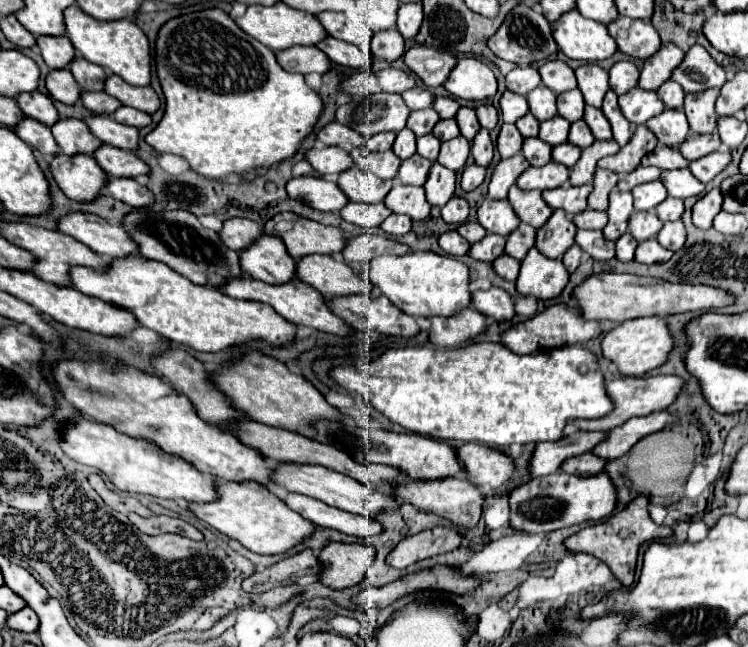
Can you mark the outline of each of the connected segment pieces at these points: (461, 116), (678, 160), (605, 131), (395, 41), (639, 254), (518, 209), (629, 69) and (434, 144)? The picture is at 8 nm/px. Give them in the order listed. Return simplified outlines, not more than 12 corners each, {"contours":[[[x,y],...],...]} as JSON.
{"contours":[[[460,107],[456,121],[470,141],[480,129],[472,107]],[[656,145],[642,165],[680,169],[690,163],[676,147]],[[586,105],[584,121],[594,139],[610,139],[610,125],[600,109]],[[398,29],[374,33],[372,53],[384,61],[404,55]],[[646,239],[636,247],[636,261],[664,263],[672,251]],[[512,185],[508,201],[518,219],[534,229],[544,225],[552,209],[538,189]],[[630,61],[614,63],[610,87],[622,95],[638,83],[638,67]],[[432,133],[416,139],[418,155],[436,161],[440,141]]]}

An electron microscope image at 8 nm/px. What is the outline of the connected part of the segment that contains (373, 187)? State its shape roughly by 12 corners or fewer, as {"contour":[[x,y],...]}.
{"contour":[[352,165],[338,177],[350,201],[380,203],[392,179],[380,179]]}

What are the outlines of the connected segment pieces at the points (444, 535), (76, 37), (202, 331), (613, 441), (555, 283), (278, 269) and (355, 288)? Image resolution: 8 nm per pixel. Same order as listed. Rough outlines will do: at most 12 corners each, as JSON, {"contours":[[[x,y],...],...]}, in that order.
{"contours":[[[436,527],[402,539],[388,563],[404,569],[462,545],[456,529]],[[78,5],[66,35],[84,59],[130,85],[150,83],[150,45],[128,19],[100,21]],[[126,255],[72,287],[172,343],[222,351],[296,327],[270,305]],[[666,411],[632,417],[592,449],[616,459],[642,437],[672,423]],[[532,247],[516,291],[536,299],[562,293],[570,275],[560,259]],[[276,235],[240,251],[242,273],[290,281],[294,259]],[[330,255],[296,259],[296,277],[324,295],[376,291]]]}

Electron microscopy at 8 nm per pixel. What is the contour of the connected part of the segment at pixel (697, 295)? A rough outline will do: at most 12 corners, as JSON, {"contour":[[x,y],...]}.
{"contour":[[598,273],[574,287],[582,319],[614,323],[724,307],[728,293]]}

